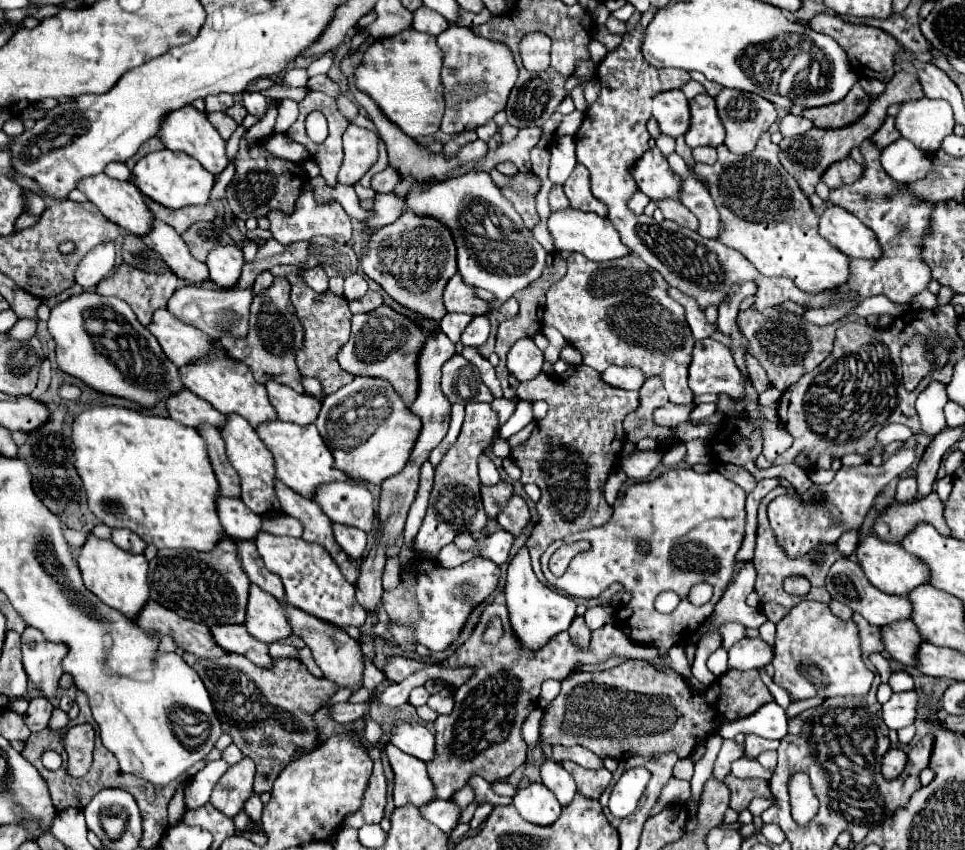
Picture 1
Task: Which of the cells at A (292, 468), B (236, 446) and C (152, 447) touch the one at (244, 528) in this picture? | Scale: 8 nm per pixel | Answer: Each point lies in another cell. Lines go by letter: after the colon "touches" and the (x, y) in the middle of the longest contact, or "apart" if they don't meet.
A: apart
B: touches (250, 508)
C: touches (219, 517)

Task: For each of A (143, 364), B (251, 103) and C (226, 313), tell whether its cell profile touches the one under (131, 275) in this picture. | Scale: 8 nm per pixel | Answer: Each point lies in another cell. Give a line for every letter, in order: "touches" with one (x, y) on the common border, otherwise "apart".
A: touches (122, 301)
B: apart
C: touches (172, 294)

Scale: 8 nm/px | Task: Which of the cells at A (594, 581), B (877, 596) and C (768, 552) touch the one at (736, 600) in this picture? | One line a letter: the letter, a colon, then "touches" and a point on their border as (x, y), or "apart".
A: touches (720, 598)
B: apart
C: touches (756, 575)

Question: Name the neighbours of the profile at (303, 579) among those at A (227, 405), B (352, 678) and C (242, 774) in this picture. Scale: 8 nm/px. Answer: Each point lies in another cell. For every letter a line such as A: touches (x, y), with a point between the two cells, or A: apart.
A: apart
B: touches (314, 616)
C: apart

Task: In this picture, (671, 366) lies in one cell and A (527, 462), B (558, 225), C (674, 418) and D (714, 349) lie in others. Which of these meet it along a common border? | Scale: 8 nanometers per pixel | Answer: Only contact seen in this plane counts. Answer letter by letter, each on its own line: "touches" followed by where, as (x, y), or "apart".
A: touches (592, 368)
B: touches (599, 261)
C: touches (679, 403)
D: touches (688, 371)

